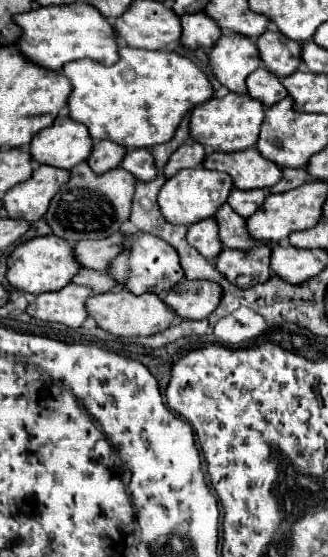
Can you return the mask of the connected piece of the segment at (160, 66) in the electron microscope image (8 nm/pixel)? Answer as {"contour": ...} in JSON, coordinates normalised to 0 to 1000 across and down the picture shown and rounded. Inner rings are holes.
{"contour":[[[372,84],[366,110],[341,120],[280,106],[244,106],[201,113],[189,131],[226,156],[207,178],[213,210],[256,221],[287,253],[335,250],[384,268],[512,257],[561,206],[652,174],[652,160],[622,127],[610,127],[579,106],[524,92]]]}

